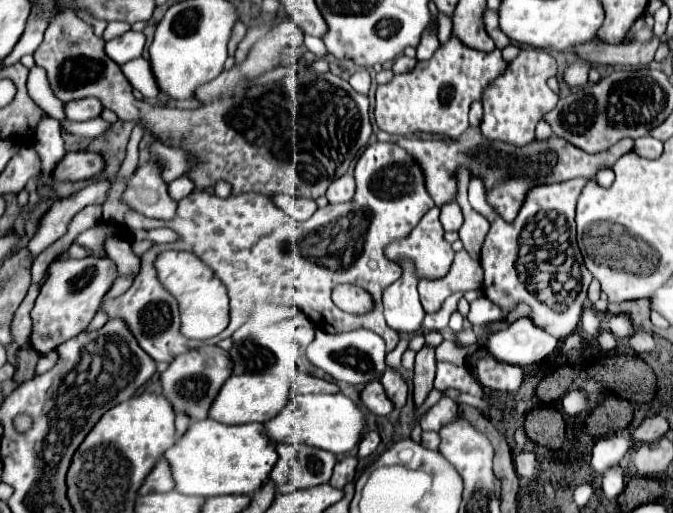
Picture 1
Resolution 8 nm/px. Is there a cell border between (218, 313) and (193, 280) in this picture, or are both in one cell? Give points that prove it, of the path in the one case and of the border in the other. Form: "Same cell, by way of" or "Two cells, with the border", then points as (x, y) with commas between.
Same cell, by way of (204, 290)

